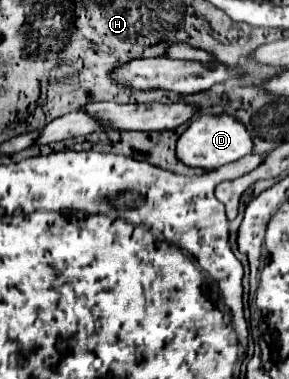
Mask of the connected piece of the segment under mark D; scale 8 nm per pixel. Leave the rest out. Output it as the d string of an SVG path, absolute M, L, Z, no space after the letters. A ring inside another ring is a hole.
M200 115L188 125L188 129L180 135L176 145L176 155L182 163L202 169L216 169L234 163L252 151L254 151L254 141L248 129L232 115Z

